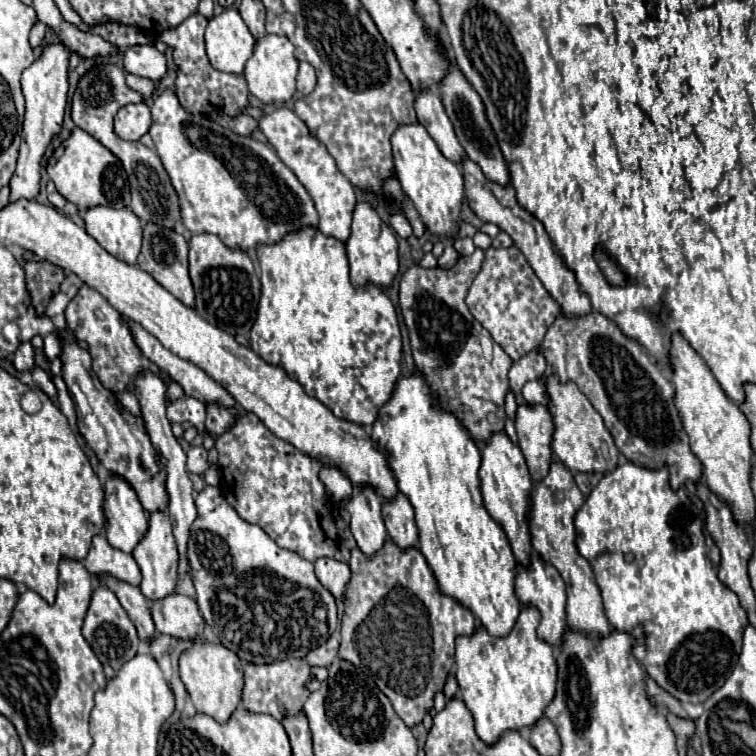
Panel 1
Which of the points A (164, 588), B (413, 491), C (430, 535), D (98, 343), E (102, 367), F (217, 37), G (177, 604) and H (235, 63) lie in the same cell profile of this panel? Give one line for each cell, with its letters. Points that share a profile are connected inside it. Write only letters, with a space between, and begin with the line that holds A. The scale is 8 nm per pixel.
A
B C
D E
F H
G

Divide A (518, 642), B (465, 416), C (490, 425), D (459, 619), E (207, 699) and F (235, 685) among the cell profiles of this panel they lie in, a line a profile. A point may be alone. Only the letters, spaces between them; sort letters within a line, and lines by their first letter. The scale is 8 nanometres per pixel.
A
B C
D
E F

